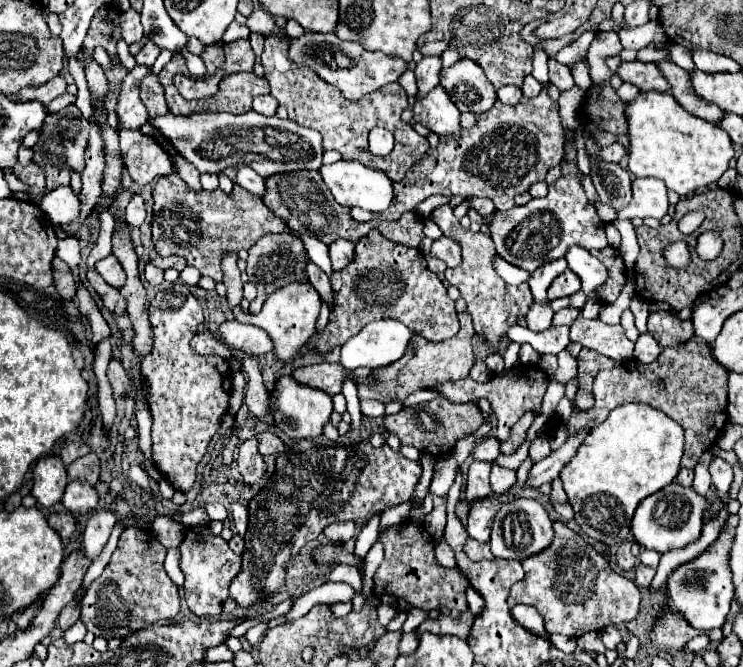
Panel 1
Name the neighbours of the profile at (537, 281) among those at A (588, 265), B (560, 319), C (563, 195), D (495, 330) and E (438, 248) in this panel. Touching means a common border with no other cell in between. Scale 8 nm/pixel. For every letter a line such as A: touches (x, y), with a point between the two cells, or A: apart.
A: touches (566, 262)
B: apart
C: touches (546, 263)
D: touches (531, 291)
E: apart

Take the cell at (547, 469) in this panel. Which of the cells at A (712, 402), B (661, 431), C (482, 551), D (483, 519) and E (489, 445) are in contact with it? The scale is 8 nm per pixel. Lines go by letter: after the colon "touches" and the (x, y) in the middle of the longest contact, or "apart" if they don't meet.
A: touches (578, 431)
B: touches (575, 452)
C: apart
D: touches (529, 472)
E: apart

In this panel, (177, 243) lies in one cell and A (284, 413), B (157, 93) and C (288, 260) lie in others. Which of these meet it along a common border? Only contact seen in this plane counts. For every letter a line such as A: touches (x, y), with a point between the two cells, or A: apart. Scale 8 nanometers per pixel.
A: apart
B: apart
C: touches (265, 234)

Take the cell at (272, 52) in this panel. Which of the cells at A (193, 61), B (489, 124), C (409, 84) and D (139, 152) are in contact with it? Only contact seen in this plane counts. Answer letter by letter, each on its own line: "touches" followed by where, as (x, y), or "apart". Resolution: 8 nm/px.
A: apart
B: touches (412, 165)
C: touches (403, 88)
D: apart

